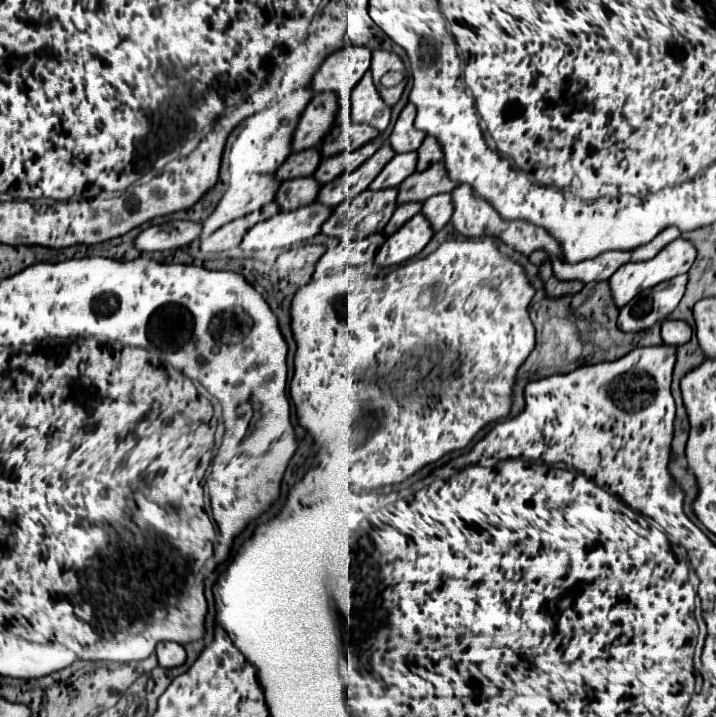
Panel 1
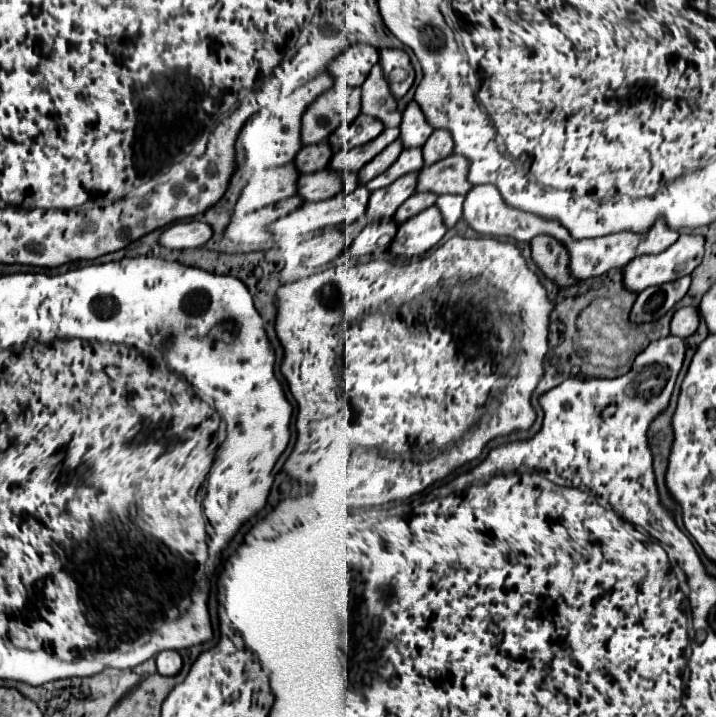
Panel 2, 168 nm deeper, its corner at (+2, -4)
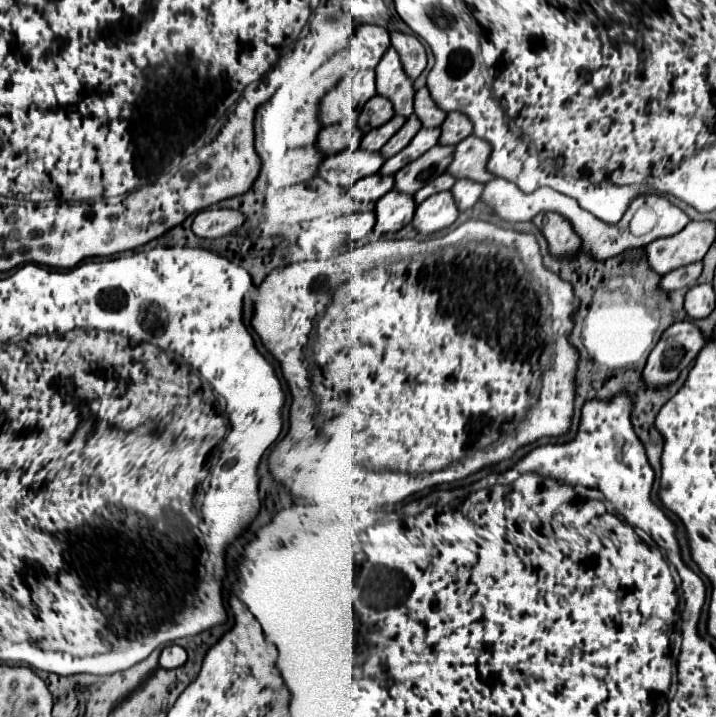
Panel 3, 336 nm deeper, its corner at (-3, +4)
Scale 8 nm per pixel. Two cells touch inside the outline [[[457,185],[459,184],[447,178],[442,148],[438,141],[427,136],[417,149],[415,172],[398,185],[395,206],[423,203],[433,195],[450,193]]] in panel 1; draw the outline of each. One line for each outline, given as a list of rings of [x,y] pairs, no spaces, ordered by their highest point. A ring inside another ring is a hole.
[[[427,136],[424,138],[424,141],[422,141],[419,149],[417,149],[417,165],[415,172],[425,171],[430,165],[441,162],[443,162],[442,148],[439,147],[436,138]]]
[[[443,162],[434,163],[428,169],[421,172],[412,172],[397,188],[395,206],[404,203],[423,203],[433,195],[450,193],[459,185],[447,178],[447,172]]]

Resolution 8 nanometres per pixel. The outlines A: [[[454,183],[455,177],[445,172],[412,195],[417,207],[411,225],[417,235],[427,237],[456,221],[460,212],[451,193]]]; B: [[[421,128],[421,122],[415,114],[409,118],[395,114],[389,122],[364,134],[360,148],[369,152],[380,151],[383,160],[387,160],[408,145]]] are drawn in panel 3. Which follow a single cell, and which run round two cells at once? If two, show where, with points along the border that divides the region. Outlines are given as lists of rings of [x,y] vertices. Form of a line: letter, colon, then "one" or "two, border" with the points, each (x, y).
A: two, border (450, 190), (431, 194), (417, 205)
B: two, border (407, 118), (394, 134), (380, 150)

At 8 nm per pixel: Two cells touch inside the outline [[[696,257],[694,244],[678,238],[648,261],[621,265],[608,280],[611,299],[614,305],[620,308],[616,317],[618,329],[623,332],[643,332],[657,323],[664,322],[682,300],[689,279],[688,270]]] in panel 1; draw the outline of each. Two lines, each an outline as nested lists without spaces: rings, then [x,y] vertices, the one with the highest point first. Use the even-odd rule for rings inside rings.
[[[678,238],[664,247],[662,252],[658,253],[656,257],[648,261],[630,262],[621,265],[608,280],[609,291],[614,305],[616,305],[617,308],[622,308],[626,303],[631,301],[634,296],[639,295],[641,291],[650,290],[651,287],[657,287],[658,284],[670,281],[670,279],[678,275],[688,274],[688,270],[692,267],[692,264],[694,264],[696,257],[697,252],[694,248],[694,244],[691,244],[690,241]]]
[[[688,274],[678,275],[657,287],[641,291],[620,308],[616,317],[618,329],[623,332],[643,332],[664,322],[680,304],[688,279]]]

